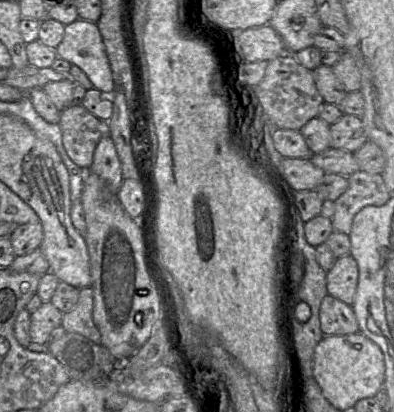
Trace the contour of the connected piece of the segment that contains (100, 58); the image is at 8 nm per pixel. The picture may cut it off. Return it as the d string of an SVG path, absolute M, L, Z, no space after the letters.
M78 18L66 25L63 39L55 51L57 56L78 66L94 88L106 95L115 91L105 45L96 23Z

